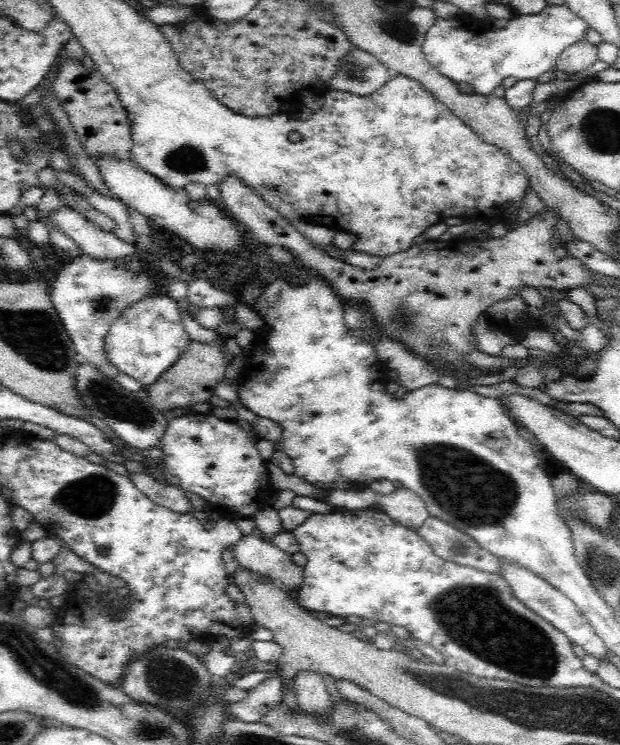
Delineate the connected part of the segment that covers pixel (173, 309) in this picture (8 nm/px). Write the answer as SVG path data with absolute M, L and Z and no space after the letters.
M167 293L152 294L128 306L122 316L112 322L105 338L105 353L117 369L136 378L142 389L147 390L180 358L190 342L176 301L168 297Z

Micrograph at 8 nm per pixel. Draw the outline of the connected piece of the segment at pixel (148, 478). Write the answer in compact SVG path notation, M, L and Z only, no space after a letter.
M131 473L129 477L136 488L156 504L177 513L193 512L185 490L180 485L163 484L148 473Z

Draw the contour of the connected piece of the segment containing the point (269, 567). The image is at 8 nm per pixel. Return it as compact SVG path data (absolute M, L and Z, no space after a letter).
M254 535L243 536L234 545L234 557L245 570L270 576L287 591L297 590L304 582L304 567L292 561L292 554Z

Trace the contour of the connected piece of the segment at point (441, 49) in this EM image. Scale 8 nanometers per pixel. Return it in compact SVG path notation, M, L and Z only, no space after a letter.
M566 4L547 5L538 14L517 14L499 29L490 28L486 24L458 15L449 18L436 18L434 25L425 34L422 48L427 61L435 66L440 74L455 83L472 84L476 94L490 95L507 76L517 78L518 81L537 79L544 72L555 70L556 61L562 51L566 50L568 46L580 42L589 27L589 24Z

